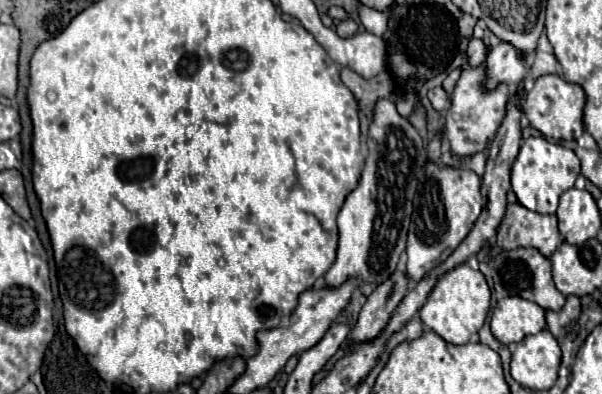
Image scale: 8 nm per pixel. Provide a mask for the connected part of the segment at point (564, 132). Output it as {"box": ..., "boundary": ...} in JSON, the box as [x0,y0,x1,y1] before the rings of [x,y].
{"box":[521,74,585,140],"boundary":[[[557,74],[539,76],[535,80],[533,88],[529,92],[525,92],[525,98],[521,104],[531,126],[535,130],[539,130],[545,138],[553,138],[553,140],[575,140],[583,134],[583,122],[581,122],[583,106],[585,106],[583,88],[579,84],[565,82]]]}

